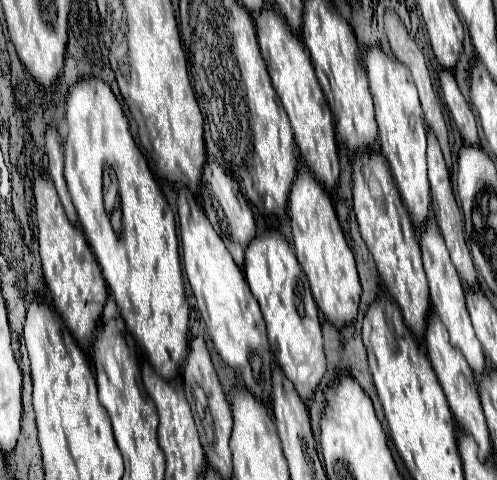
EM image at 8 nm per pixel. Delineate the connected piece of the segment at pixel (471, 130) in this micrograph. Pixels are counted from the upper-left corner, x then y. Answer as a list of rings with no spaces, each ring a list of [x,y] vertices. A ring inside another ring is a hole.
[[[443,70],[439,74],[439,82],[441,82],[441,92],[443,92],[443,100],[451,112],[451,118],[455,120],[463,140],[467,144],[479,144],[479,136],[477,136],[477,122],[473,116],[473,110],[469,108],[467,100],[463,98],[453,72]]]

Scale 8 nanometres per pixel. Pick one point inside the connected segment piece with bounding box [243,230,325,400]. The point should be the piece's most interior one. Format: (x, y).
(270, 267)

